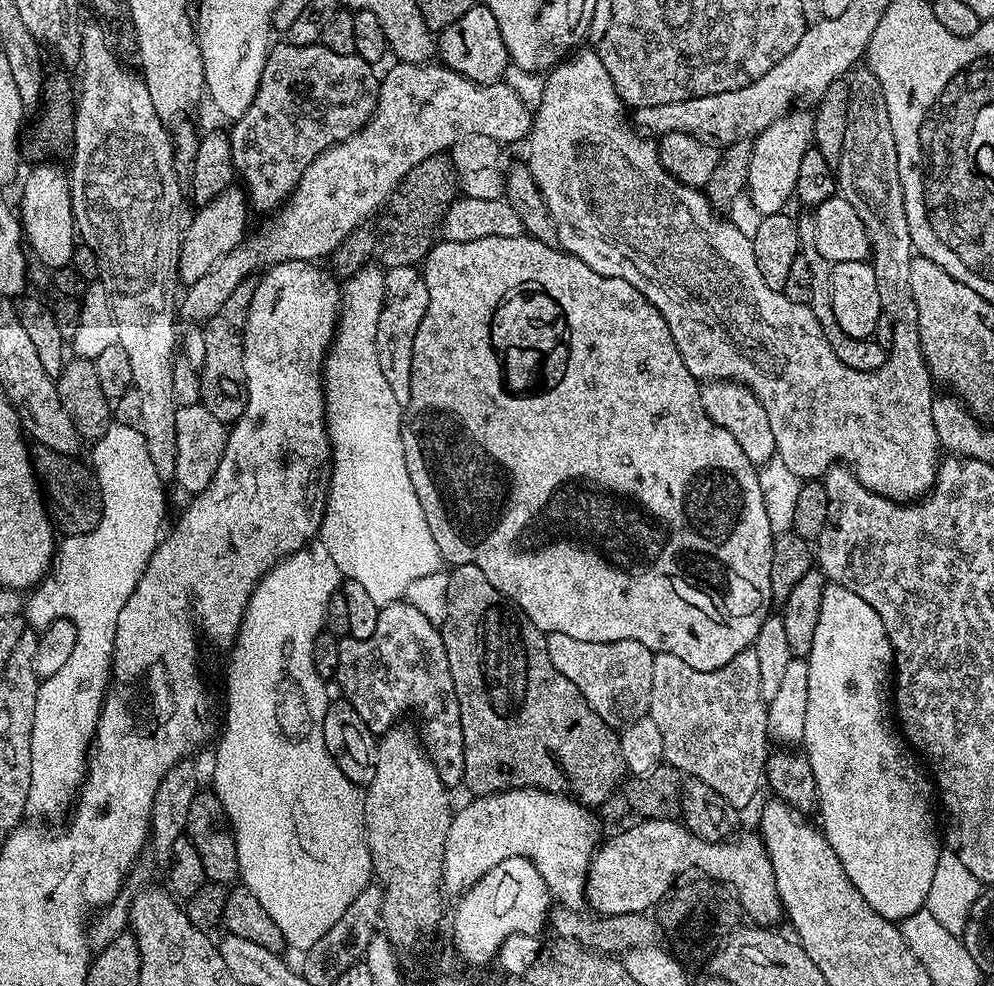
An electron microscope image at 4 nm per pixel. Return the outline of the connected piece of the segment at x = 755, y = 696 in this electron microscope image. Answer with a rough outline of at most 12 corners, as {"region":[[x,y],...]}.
{"region":[[755,647],[709,672],[655,653],[663,759],[737,810],[766,780]]}

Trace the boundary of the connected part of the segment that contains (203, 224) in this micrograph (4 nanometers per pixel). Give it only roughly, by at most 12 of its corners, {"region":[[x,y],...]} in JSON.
{"region":[[243,187],[199,205],[180,238],[178,280],[198,282],[249,231]]}

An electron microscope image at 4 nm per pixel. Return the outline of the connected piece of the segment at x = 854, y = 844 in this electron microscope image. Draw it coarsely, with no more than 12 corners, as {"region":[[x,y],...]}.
{"region":[[825,583],[802,751],[823,834],[882,918],[942,840],[898,731],[886,626]]}

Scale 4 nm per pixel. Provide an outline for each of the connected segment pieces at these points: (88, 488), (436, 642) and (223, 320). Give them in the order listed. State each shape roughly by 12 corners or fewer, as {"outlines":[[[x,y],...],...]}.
{"outlines":[[[37,447],[34,467],[69,536],[100,518],[96,474],[76,456]],[[385,604],[338,646],[339,695],[383,734],[407,712],[438,778],[464,779],[444,634]],[[251,279],[203,325],[200,403],[225,426],[246,410]]]}

